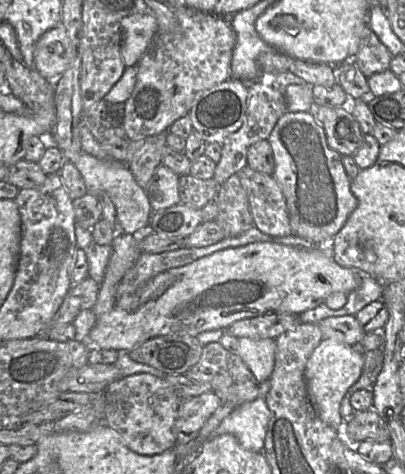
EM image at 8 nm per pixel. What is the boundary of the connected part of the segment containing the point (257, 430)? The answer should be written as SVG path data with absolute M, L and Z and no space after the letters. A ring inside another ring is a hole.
M264 398L243 403L226 416L214 435L233 434L240 445L254 452L263 452L270 411Z

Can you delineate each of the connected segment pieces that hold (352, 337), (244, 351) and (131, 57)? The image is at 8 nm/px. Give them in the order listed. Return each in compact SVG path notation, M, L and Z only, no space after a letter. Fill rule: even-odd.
M355 315L328 317L321 320L318 325L323 339L333 338L348 345L362 341L366 334Z
M239 338L238 355L258 381L268 380L275 365L276 340Z
M133 14L121 19L121 56L126 67L135 66L159 31L157 20L147 14Z

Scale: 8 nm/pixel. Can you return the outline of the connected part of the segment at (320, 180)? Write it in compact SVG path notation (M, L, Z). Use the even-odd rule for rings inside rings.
M287 111L277 121L268 142L275 160L272 175L285 196L293 234L316 246L332 247L332 239L358 205L351 191L352 180L343 166L343 156L328 145L312 111Z

